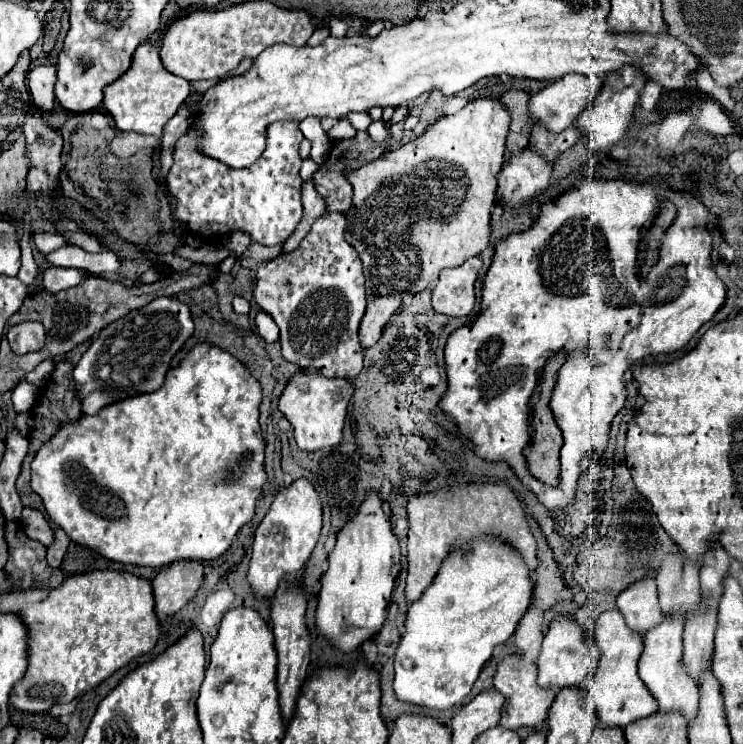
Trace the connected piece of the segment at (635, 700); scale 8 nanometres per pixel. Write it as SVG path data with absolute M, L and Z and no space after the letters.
M609 609L601 613L595 625L595 641L601 647L601 657L597 661L595 673L583 683L585 693L597 709L601 727L627 727L629 723L649 717L655 713L655 697L643 689L643 683L637 675L637 661L643 653L643 637L633 629L627 629L619 609Z

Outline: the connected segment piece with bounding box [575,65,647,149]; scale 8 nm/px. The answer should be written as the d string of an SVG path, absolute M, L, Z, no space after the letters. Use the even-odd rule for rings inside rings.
M625 65L621 71L613 71L613 73L607 73L603 77L591 77L591 79L599 80L601 91L597 93L593 105L581 113L581 117L575 121L575 125L591 141L591 147L607 149L607 147L611 147L613 143L617 143L619 139L625 137L627 127L633 119L633 115L631 115L633 107L639 99L639 91L647 83L647 77L637 67ZM622 85L625 85L623 89L621 89Z

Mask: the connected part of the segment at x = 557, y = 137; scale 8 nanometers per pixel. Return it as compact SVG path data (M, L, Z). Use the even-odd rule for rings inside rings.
M535 123L533 131L531 131L531 143L533 147L549 161L553 163L555 157L559 157L559 153L567 151L571 145L575 145L579 141L579 133L575 133L575 125L563 129L561 133L551 133L545 125Z

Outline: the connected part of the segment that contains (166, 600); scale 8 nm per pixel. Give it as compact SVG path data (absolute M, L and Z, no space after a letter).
M175 561L167 569L159 571L155 579L151 579L157 617L177 613L195 597L201 583L203 565L199 561Z

